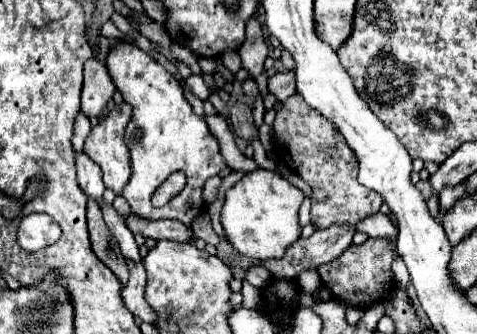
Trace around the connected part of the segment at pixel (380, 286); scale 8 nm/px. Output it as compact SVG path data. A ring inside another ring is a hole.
M369 238L365 244L355 246L351 244L339 258L335 258L329 264L323 264L317 268L321 282L325 288L329 288L329 292L341 300L341 302L349 302L351 306L363 308L367 310L369 306L383 302L387 298L387 294L391 292L393 286L393 274L391 274L391 262L395 258L395 248L391 242L387 240L373 240Z

